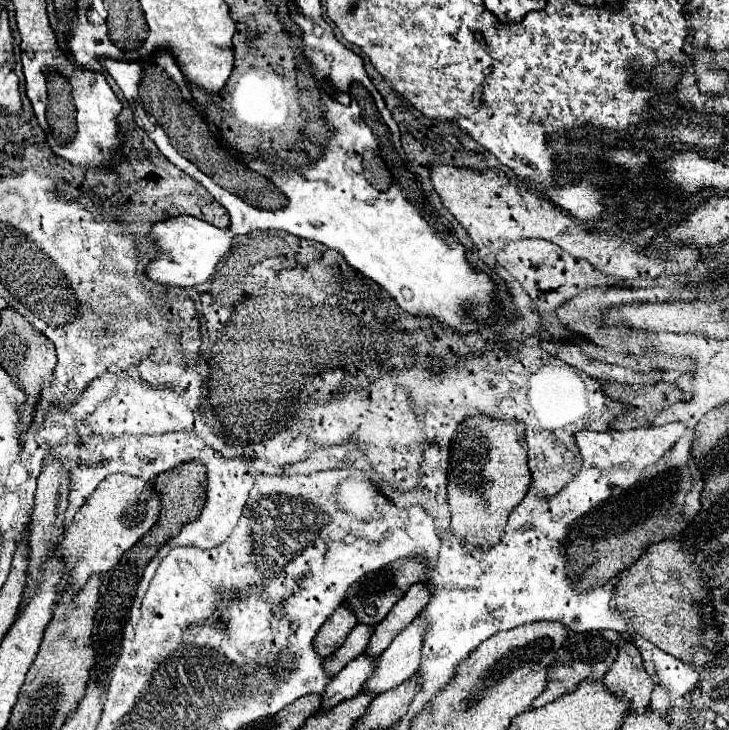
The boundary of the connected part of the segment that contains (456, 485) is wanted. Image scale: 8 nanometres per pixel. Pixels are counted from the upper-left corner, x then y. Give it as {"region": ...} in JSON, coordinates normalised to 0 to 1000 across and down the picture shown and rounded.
{"region":[[[664,566],[639,571],[628,582],[615,621],[615,689],[620,700],[620,727],[636,736],[639,747],[678,747],[678,741],[689,736],[700,697],[705,697],[722,678],[727,659],[719,579],[680,574]]]}

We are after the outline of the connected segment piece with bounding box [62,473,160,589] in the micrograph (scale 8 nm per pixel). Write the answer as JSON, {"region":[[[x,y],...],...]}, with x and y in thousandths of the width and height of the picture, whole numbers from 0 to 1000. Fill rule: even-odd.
{"region":[[[156,648],[151,653],[145,653],[132,673],[118,684],[118,689],[110,695],[110,700],[104,703],[99,719],[91,725],[88,730],[88,741],[85,741],[85,758],[88,758],[88,771],[91,771],[91,785],[96,788],[91,796],[102,801],[102,807],[107,807],[107,801],[115,801],[118,793],[129,785],[145,785],[151,782],[165,763],[192,738],[200,733],[200,727],[217,714],[219,705],[219,675],[211,670],[211,664],[206,664],[203,659],[192,656],[192,653],[181,653],[173,648]]]}

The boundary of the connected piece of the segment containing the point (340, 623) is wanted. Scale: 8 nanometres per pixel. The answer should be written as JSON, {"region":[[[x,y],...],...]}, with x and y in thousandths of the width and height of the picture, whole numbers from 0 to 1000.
{"region":[[[466,829],[455,842],[453,848],[442,856],[431,884],[433,884],[433,892],[442,897],[442,900],[450,900],[455,897],[477,873],[477,867],[486,862],[486,856],[491,853],[486,837],[480,829]]]}

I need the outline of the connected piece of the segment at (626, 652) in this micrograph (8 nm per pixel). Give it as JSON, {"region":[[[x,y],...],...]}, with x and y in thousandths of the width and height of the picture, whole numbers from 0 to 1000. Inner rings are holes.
{"region":[[[870,881],[848,884],[845,905],[826,936],[850,955],[859,955],[867,966],[867,977],[870,971],[889,971],[897,933],[883,914],[878,889]]]}

